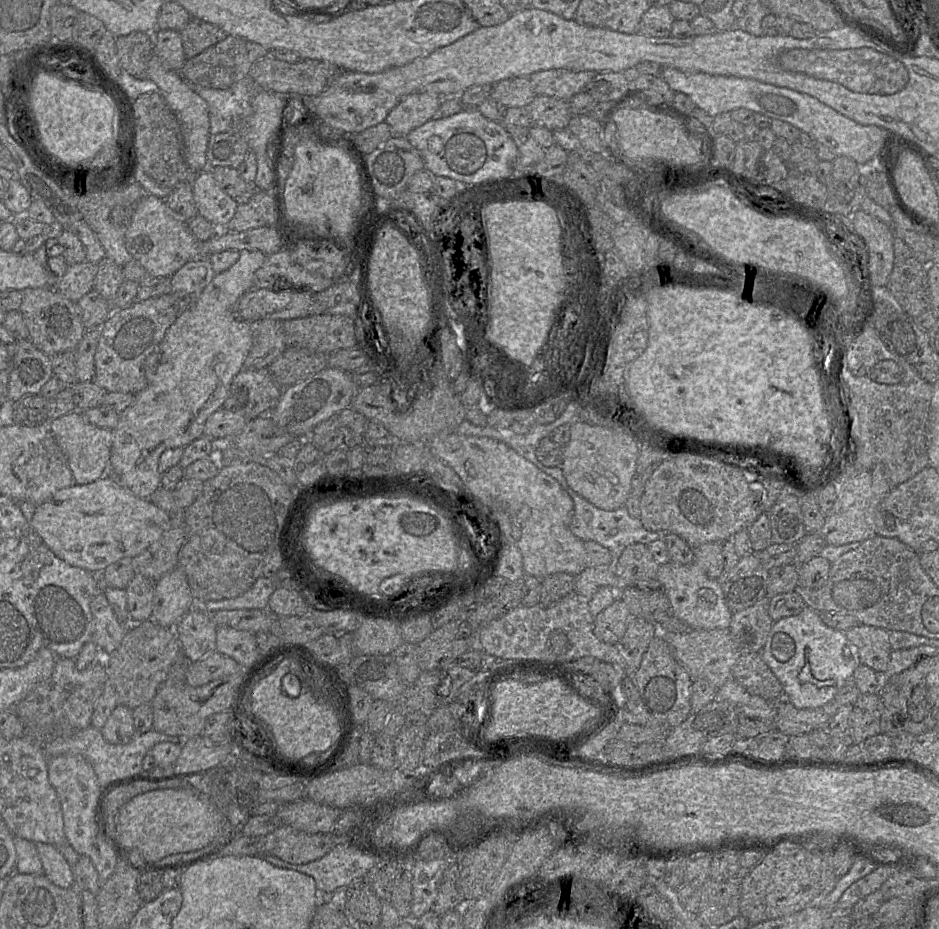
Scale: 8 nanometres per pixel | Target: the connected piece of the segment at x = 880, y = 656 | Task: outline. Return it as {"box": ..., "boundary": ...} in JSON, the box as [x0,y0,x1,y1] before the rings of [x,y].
{"box":[845,624,892,675],"boundary":[[[860,624],[845,631],[849,644],[859,657],[861,664],[884,675],[892,651],[888,630]]]}

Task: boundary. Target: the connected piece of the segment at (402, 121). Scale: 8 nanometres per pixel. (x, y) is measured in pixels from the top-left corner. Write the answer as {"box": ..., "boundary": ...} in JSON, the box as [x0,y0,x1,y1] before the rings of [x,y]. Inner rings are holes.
{"box":[385,93,442,137],"boundary":[[[426,93],[410,94],[391,110],[385,123],[390,126],[394,135],[406,137],[412,130],[433,118],[442,99]]]}

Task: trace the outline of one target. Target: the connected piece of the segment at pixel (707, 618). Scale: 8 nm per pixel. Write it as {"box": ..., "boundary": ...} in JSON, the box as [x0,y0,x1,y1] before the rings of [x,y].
{"box":[656,561,732,630],"boundary":[[[694,561],[688,565],[668,562],[659,566],[656,579],[662,584],[671,613],[692,630],[728,629],[732,612],[726,605],[720,580],[709,578]]]}

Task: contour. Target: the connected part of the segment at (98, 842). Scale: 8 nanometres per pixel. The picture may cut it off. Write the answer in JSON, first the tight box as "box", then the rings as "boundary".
{"box":[48,755,118,881],"boundary":[[[60,755],[48,758],[49,781],[59,798],[68,843],[79,854],[90,858],[100,880],[106,881],[113,873],[118,859],[110,844],[102,837],[94,821],[94,807],[100,785],[92,766],[81,756]]]}

